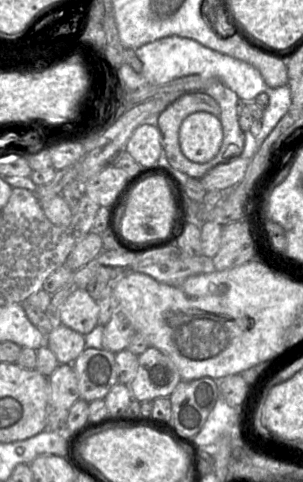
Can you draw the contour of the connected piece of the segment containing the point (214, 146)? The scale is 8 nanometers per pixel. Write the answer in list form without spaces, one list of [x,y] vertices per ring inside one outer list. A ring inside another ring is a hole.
[[[195,112],[187,116],[179,129],[179,146],[191,162],[204,164],[219,152],[223,140],[219,118],[209,112]]]

